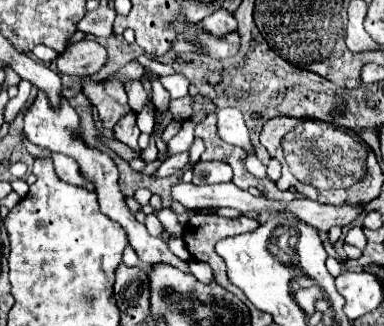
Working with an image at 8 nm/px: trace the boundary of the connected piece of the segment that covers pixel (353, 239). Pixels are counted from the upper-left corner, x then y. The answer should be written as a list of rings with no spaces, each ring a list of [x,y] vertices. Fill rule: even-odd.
[[[358,226],[352,227],[345,237],[345,243],[355,246],[363,251],[367,244],[363,228]]]

